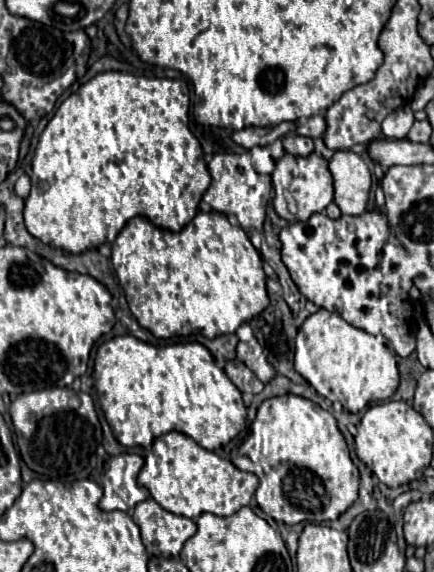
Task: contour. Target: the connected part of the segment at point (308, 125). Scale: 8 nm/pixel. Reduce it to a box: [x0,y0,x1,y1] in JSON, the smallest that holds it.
[297,116,327,138]

